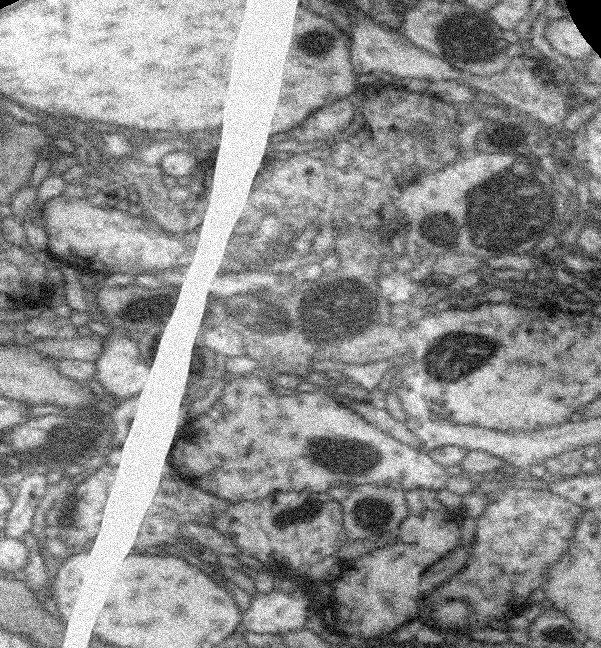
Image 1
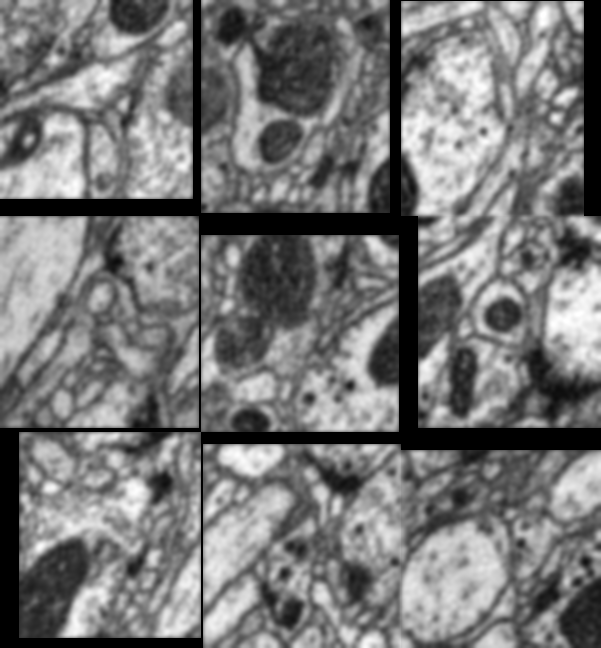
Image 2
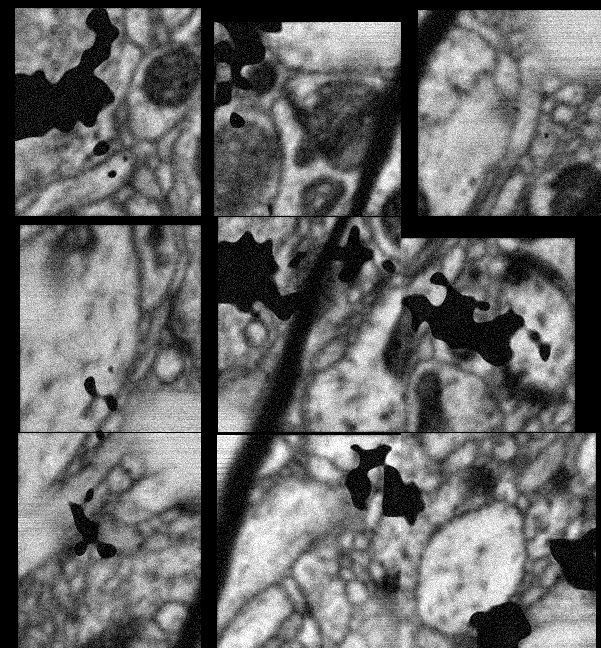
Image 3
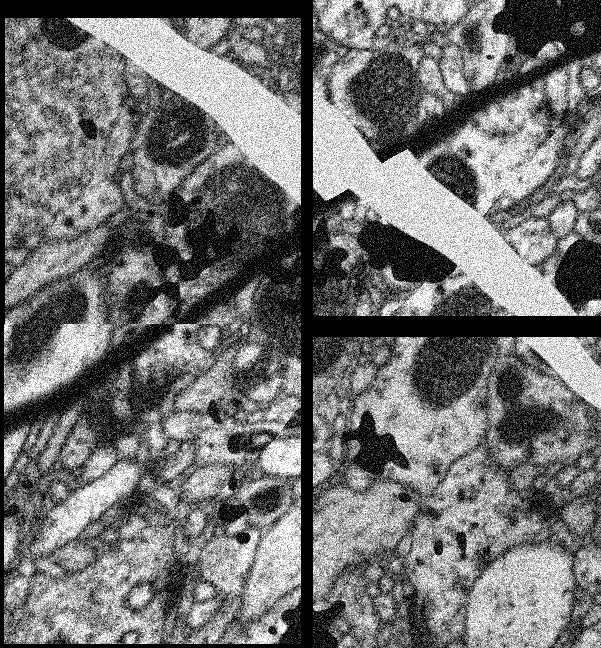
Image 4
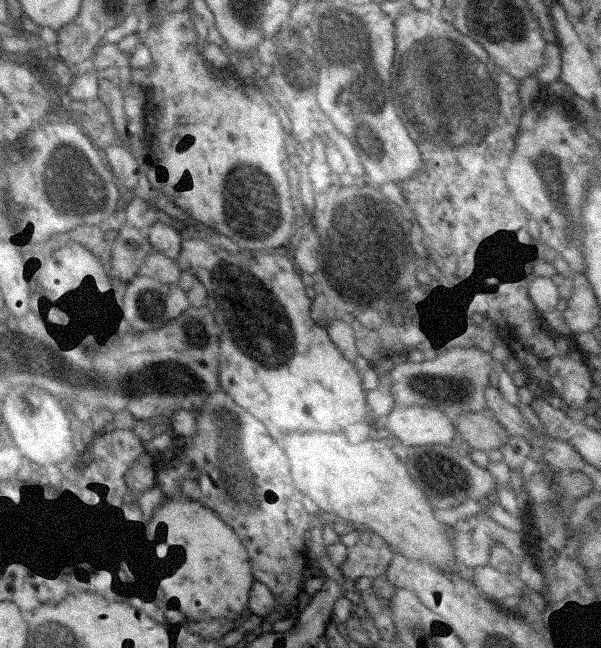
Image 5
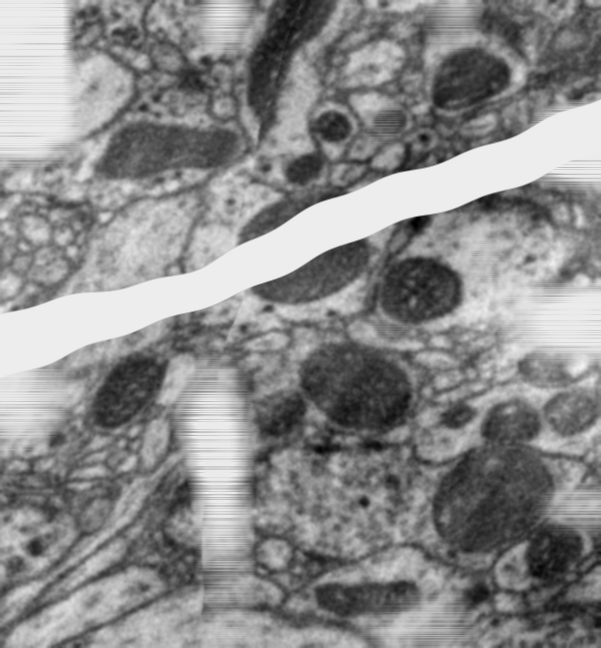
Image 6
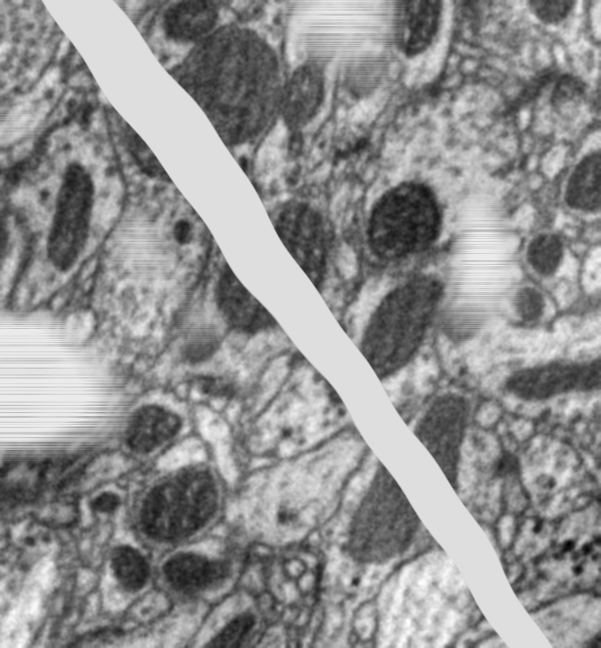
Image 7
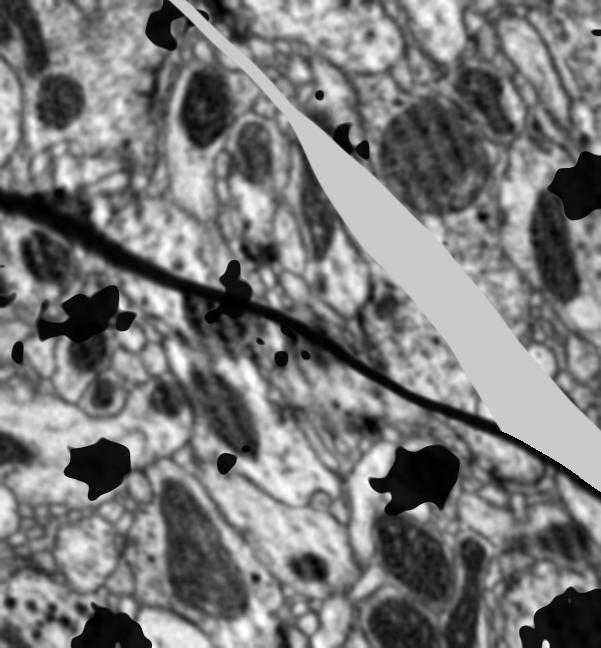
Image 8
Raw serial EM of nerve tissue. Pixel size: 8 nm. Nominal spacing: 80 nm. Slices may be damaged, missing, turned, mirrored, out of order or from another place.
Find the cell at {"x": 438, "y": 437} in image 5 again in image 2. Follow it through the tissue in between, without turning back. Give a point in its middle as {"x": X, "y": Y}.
{"x": 255, "y": 460}

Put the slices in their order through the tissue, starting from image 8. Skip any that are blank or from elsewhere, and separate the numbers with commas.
8, 7, 6, 5, 4, 3, 2, 1

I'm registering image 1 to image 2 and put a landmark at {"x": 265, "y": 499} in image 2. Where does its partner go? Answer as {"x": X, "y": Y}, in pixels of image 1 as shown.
{"x": 85, "y": 390}

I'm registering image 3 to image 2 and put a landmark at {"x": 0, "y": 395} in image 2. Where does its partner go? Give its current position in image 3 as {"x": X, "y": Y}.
{"x": 66, "y": 459}

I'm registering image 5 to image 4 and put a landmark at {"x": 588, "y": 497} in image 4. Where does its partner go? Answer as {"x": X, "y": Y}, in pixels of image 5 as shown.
{"x": 124, "y": 451}

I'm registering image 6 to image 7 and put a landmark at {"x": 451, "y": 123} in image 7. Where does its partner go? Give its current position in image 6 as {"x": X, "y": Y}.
{"x": 520, "y": 269}

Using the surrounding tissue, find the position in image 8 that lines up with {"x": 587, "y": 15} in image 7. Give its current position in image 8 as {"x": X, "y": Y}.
{"x": 19, "y": 126}

